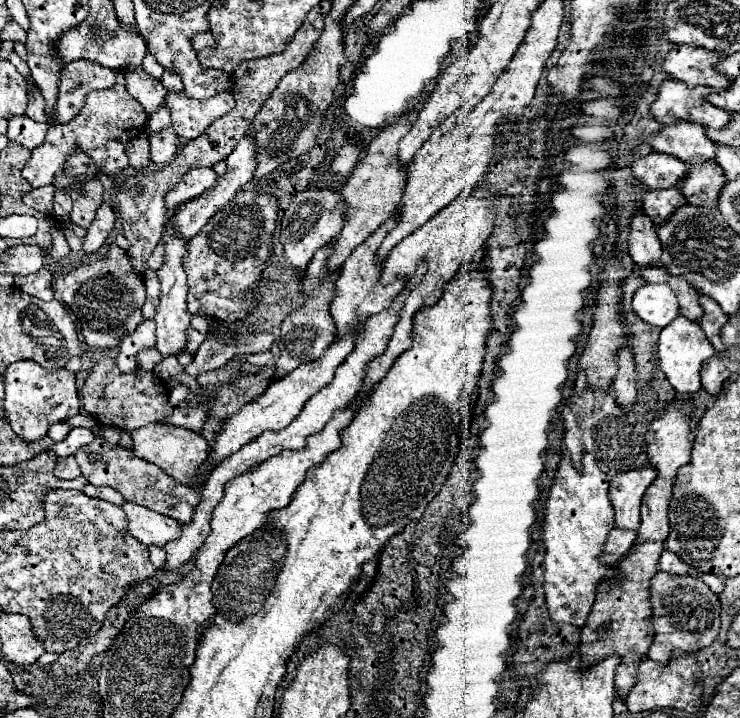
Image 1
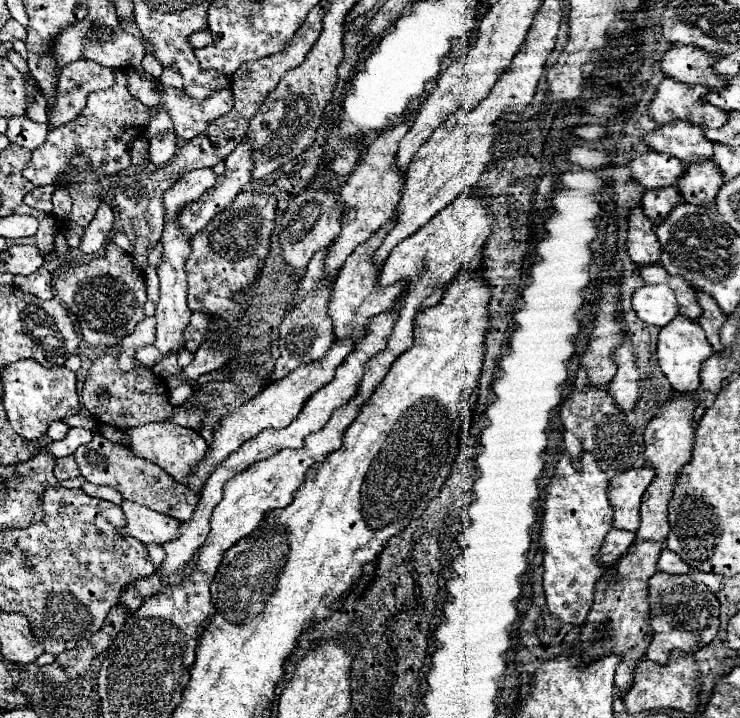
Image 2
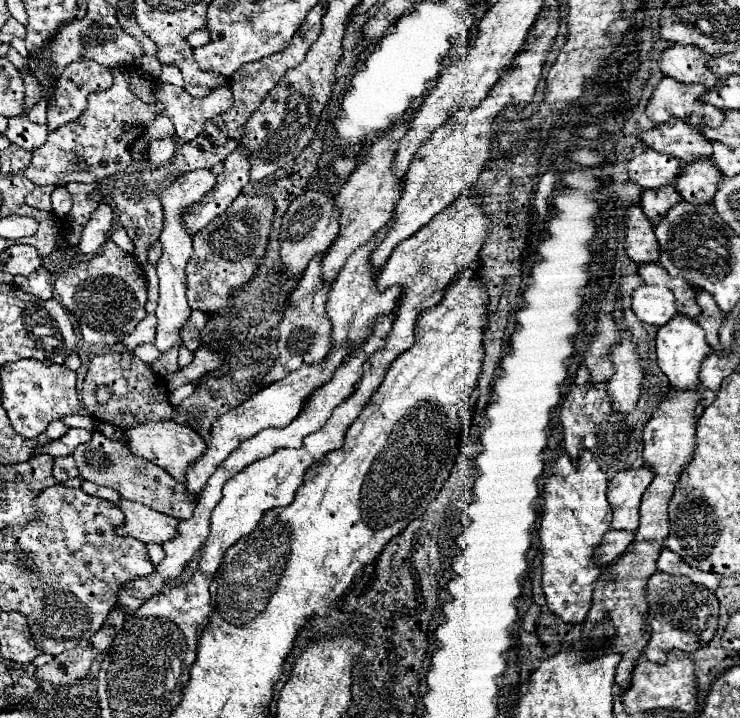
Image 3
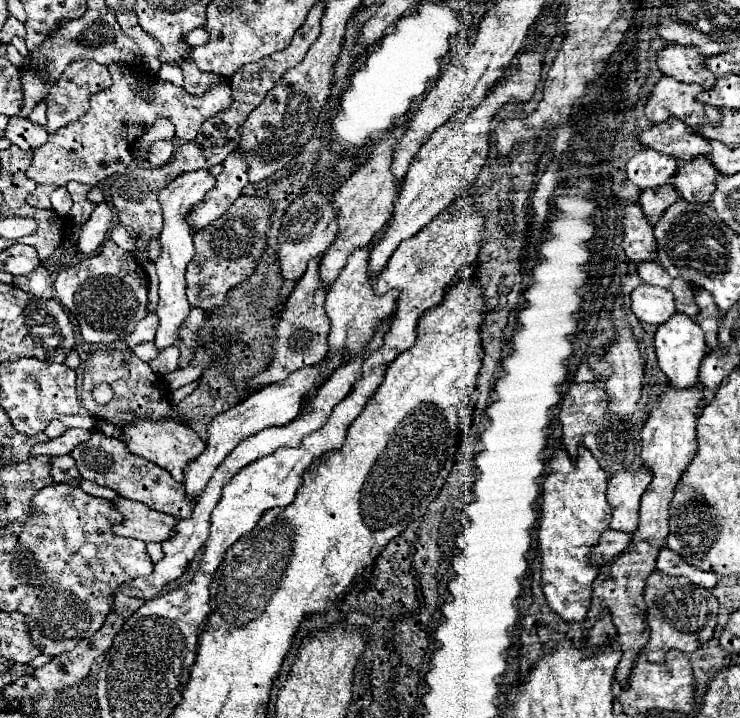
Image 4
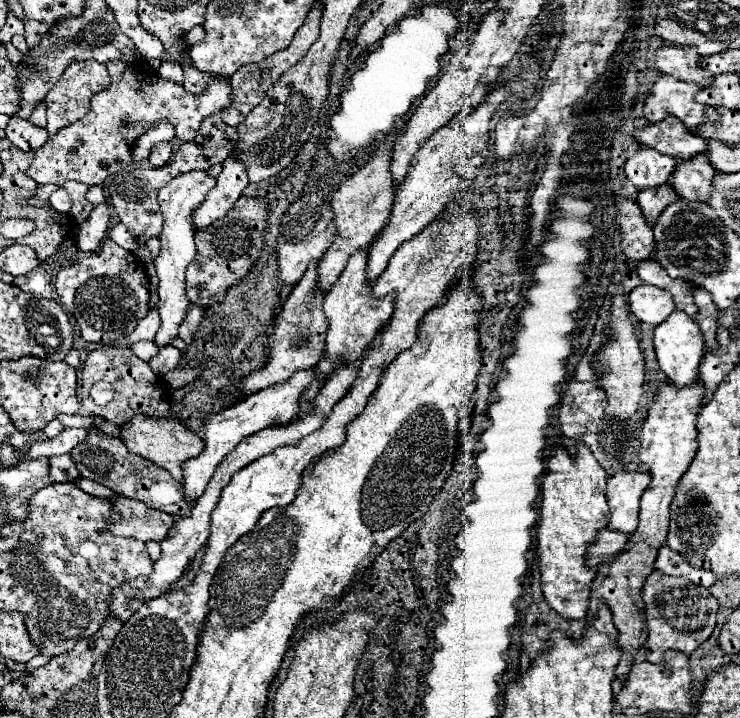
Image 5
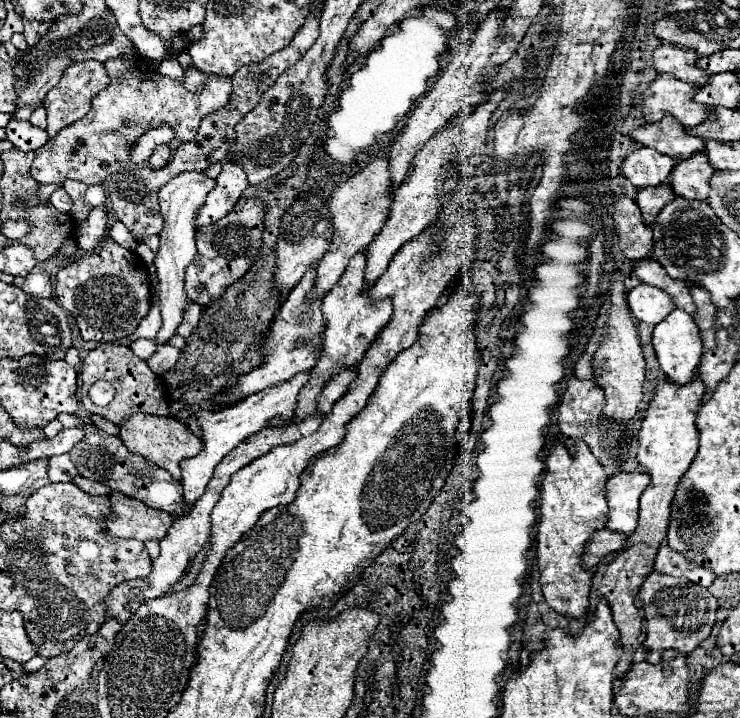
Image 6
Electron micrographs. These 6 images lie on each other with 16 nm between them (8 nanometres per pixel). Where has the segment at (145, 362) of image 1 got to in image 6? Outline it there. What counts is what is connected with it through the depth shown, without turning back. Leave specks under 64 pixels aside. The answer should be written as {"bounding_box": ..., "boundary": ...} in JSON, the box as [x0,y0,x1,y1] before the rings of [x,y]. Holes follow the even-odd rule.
{"bounding_box":[130,340,156,360],"boundary":[[[138,340],[130,348],[142,360],[148,360],[148,356],[152,356],[152,352],[156,352],[156,344],[152,340]]]}

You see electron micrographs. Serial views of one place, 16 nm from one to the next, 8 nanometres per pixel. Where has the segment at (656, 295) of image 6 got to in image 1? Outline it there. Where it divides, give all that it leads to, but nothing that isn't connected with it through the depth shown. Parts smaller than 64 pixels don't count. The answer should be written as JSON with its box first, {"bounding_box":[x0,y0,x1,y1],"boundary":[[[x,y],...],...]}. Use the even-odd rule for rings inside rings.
{"bounding_box":[632,284,680,328],"boundary":[[[646,284],[638,288],[632,308],[644,322],[656,328],[666,328],[680,314],[676,294],[668,284]]]}

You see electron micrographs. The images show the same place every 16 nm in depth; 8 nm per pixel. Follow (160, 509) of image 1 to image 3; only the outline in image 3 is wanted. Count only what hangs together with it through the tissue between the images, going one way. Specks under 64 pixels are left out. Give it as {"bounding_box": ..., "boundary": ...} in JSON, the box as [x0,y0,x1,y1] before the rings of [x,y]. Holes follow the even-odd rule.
{"bounding_box":[72,432,198,520],"boundary":[[[94,432],[92,440],[88,444],[82,444],[80,448],[76,448],[76,452],[72,456],[74,456],[84,480],[94,482],[98,486],[110,486],[110,488],[118,490],[122,494],[122,498],[126,498],[126,500],[140,502],[156,512],[176,518],[176,520],[188,520],[188,516],[192,516],[192,512],[196,508],[198,496],[188,492],[184,484],[172,480],[172,476],[168,476],[168,472],[164,472],[160,466],[134,456],[128,450],[128,446],[124,446],[122,442],[112,442],[100,432]]]}

